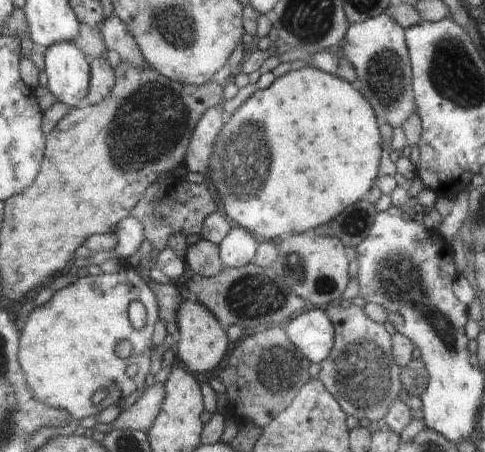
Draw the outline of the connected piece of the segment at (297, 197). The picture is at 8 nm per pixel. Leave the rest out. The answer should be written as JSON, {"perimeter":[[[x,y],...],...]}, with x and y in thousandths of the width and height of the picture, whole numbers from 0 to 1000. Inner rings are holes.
{"perimeter":[[[645,146],[600,155],[569,173],[553,195],[530,197],[497,235],[485,241],[480,252],[474,252],[472,265],[464,270],[460,288],[454,292],[452,303],[445,305],[443,336],[439,336],[429,367],[429,407],[443,427],[456,465],[464,469],[464,478],[472,485],[480,482],[480,491],[489,491],[495,502],[522,511],[522,518],[542,531],[563,531],[567,522],[579,522],[588,513],[600,518],[600,513],[625,513],[633,504],[654,504],[654,500],[674,496],[678,487],[687,487],[695,473],[703,473],[720,451],[748,440],[748,434],[755,434],[753,425],[765,416],[765,407],[771,407],[779,387],[777,367],[784,367],[781,350],[788,347],[788,301],[781,301],[781,292],[777,292],[781,285],[765,235],[757,230],[757,221],[718,179],[703,177],[703,173],[687,168],[687,162],[672,162]],[[629,283],[633,283],[637,327],[666,327],[666,332],[629,332]]]}

